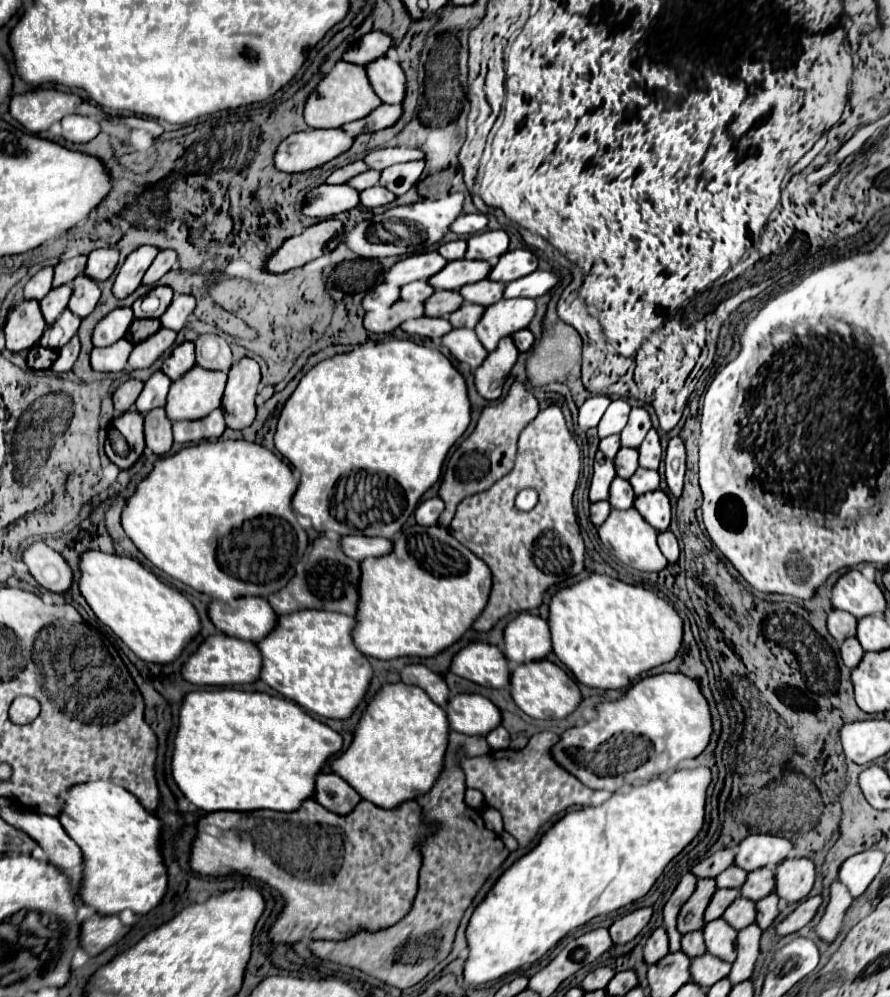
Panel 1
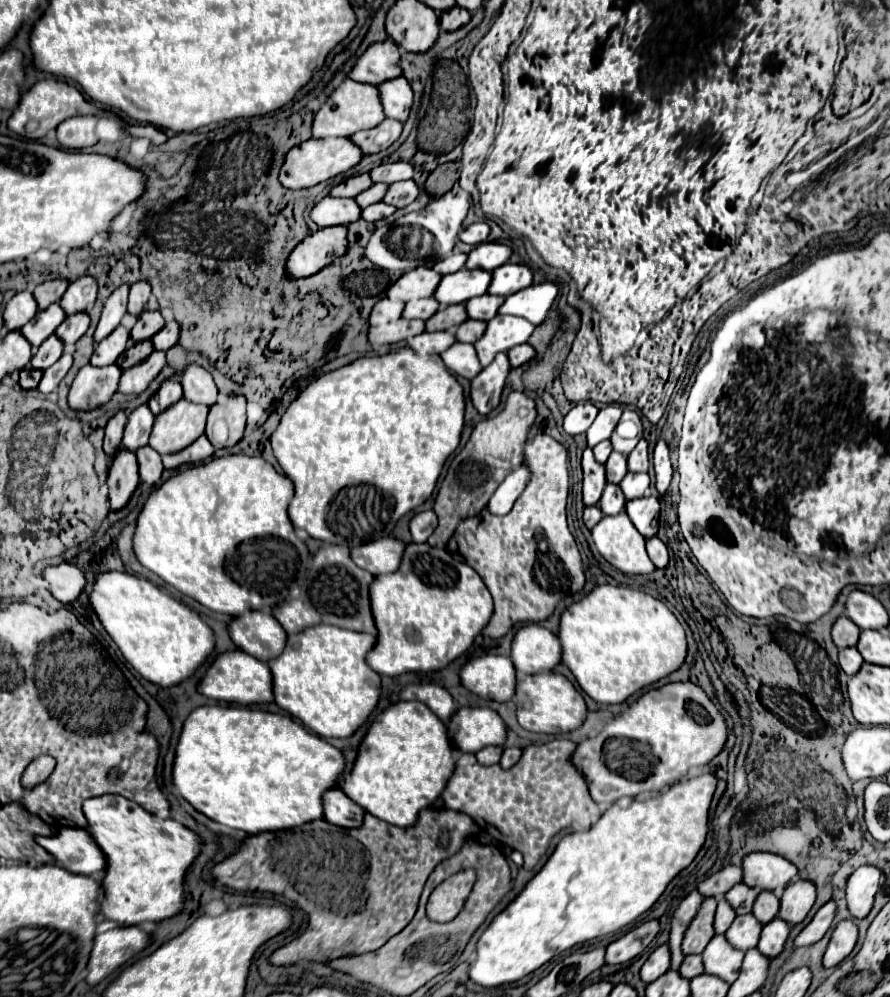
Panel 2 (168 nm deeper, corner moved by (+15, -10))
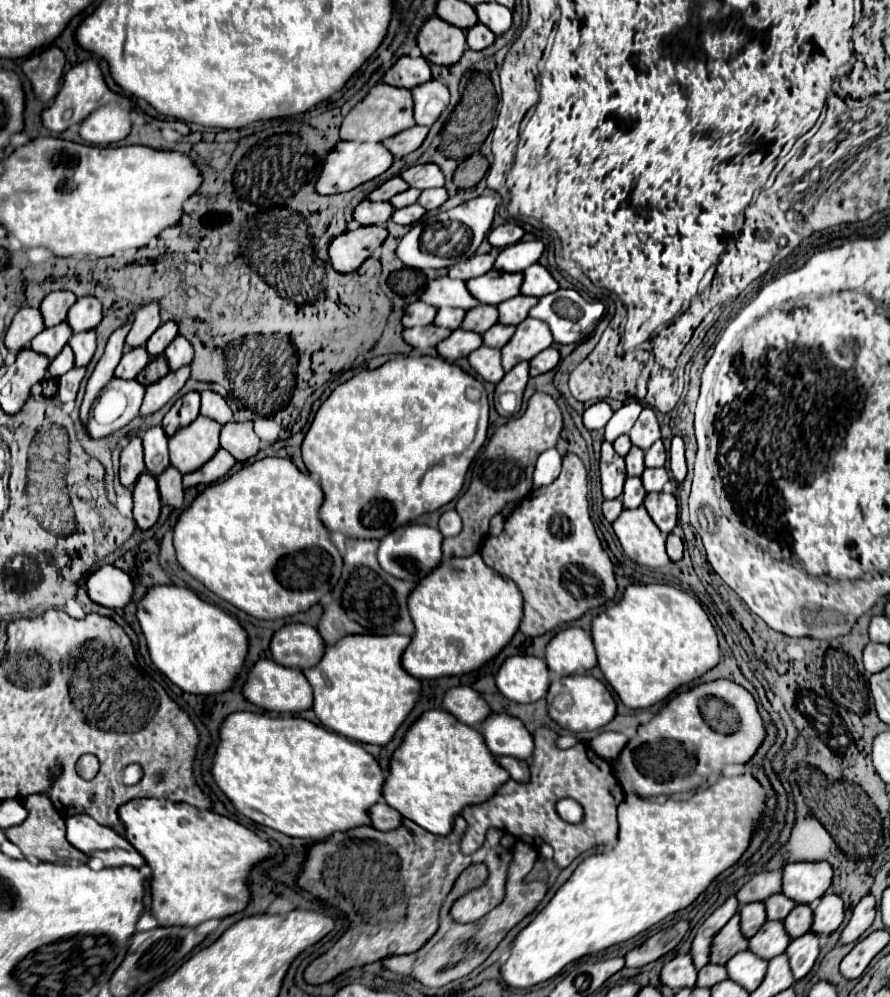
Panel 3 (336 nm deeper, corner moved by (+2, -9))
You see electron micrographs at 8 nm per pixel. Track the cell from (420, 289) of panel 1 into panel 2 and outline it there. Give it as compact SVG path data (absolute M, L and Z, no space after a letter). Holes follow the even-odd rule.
M426 298L426 300L410 300L404 304L404 312L402 318L420 318L426 320L428 314L434 314L438 310L438 302L434 298Z

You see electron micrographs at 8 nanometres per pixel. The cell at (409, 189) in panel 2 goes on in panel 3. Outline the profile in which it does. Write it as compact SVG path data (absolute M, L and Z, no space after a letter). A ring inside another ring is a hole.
M429 189L429 191L423 191L421 197L419 197L419 205L423 205L425 209L437 209L441 207L445 201L449 199L449 193L447 189Z

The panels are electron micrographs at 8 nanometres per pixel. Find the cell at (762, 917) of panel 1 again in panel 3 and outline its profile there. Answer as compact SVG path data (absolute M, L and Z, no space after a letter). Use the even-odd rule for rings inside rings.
M803 935L801 939L793 939L785 953L789 955L793 975L799 981L811 973L819 957L819 939L817 935Z

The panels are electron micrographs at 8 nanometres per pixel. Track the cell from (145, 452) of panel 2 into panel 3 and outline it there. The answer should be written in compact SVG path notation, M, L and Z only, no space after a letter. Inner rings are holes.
M169 467L161 477L157 477L159 493L171 509L183 507L183 483L181 473L175 467Z

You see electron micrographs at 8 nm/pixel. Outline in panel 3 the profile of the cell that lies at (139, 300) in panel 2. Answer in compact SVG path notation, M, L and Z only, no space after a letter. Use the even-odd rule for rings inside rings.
M149 303L149 305L141 307L137 311L137 315L135 315L131 331L127 333L125 345L129 349L143 347L147 343L147 339L157 331L159 325L161 325L161 319L159 319L159 307L157 307L157 303Z

